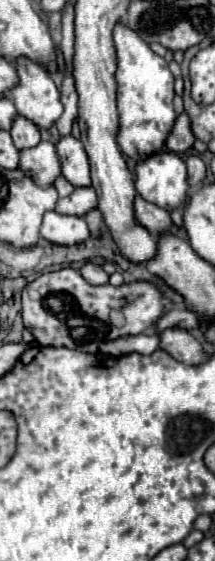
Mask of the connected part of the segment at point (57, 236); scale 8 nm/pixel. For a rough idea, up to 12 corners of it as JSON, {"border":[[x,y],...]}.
{"border":[[44,214],[40,234],[52,244],[84,242],[90,230],[82,216]]}

